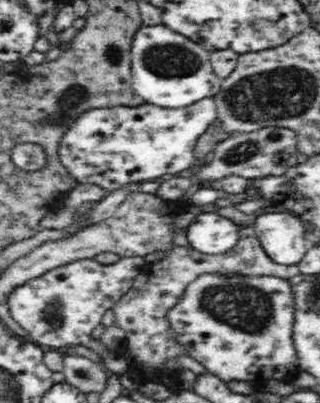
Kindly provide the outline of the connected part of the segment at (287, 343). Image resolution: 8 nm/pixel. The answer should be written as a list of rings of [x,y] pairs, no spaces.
[[[203,274],[186,287],[183,297],[167,312],[167,333],[222,381],[291,383],[300,372],[293,343],[293,306],[291,286],[278,276]]]

